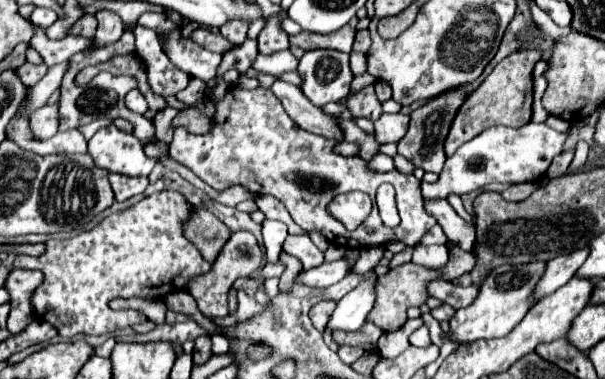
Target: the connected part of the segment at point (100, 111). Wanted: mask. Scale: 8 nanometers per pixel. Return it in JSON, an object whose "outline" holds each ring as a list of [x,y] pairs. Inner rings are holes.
{"outline":[[[124,33],[120,37],[120,41],[116,41],[114,45],[108,45],[104,49],[98,49],[98,51],[92,51],[92,53],[76,53],[72,59],[70,59],[70,67],[68,67],[68,73],[64,75],[64,81],[62,81],[62,87],[60,87],[60,101],[58,101],[58,115],[60,115],[60,123],[58,123],[58,131],[70,131],[70,129],[76,129],[84,123],[92,123],[96,119],[116,119],[116,117],[122,117],[126,121],[132,123],[134,127],[134,135],[142,141],[142,145],[148,145],[152,139],[156,139],[156,129],[154,129],[154,121],[148,121],[144,115],[138,115],[138,113],[132,113],[128,111],[128,107],[124,105],[124,97],[130,89],[136,87],[136,79],[132,77],[120,77],[120,75],[108,75],[108,73],[100,73],[96,75],[88,85],[84,87],[78,87],[74,85],[74,77],[80,69],[84,69],[86,65],[96,65],[96,63],[102,63],[104,59],[110,59],[114,57],[116,53],[118,55],[124,55],[128,51],[136,51],[134,47],[134,37],[132,33]],[[114,97],[120,97],[122,101],[114,101]],[[114,103],[122,103],[122,105],[114,105]]]}

